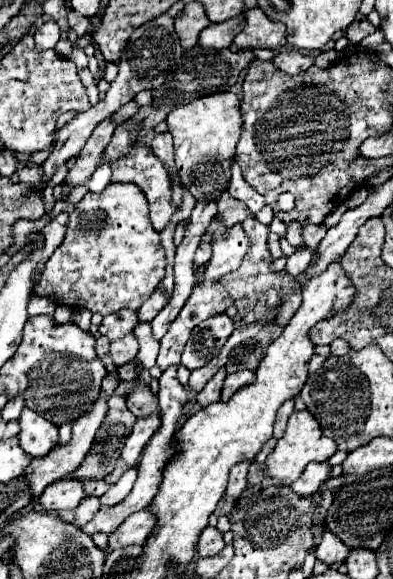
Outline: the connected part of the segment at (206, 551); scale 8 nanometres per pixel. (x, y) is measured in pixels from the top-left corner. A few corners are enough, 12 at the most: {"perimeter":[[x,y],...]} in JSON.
{"perimeter":[[205,527],[197,553],[213,557],[225,547],[215,527]]}

